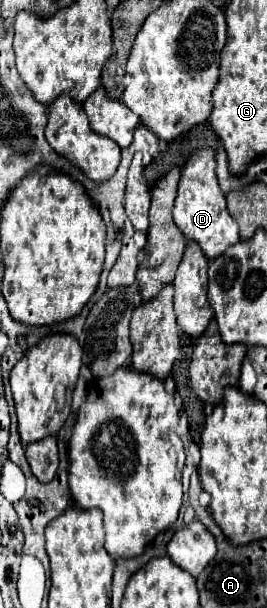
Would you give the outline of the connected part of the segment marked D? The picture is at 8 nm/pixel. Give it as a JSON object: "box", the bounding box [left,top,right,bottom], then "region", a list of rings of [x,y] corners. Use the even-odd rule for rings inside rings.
{"box":[173,149,239,259],"region":[[[199,149],[183,167],[179,191],[173,207],[175,225],[181,229],[187,241],[195,241],[207,259],[221,257],[231,245],[239,241],[237,221],[229,215],[225,205],[225,195],[219,189],[215,175],[215,155],[211,149]]]}

